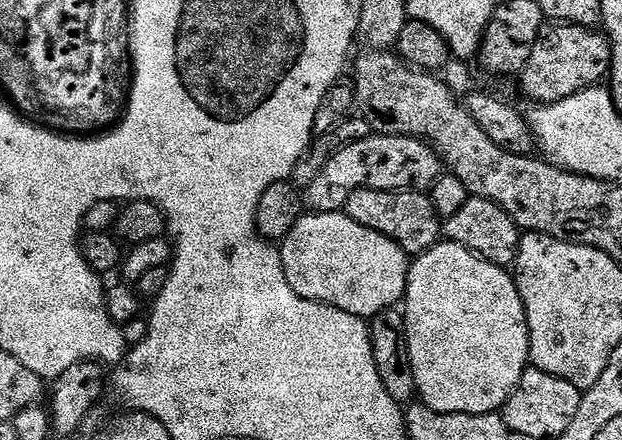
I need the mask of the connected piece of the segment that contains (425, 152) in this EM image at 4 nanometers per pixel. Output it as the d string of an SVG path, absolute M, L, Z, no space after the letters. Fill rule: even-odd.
M367 134L364 140L355 140L335 152L327 165L307 184L301 200L312 213L337 212L346 205L349 194L362 188L373 190L427 190L441 175L441 161L426 140L415 136L381 136Z

